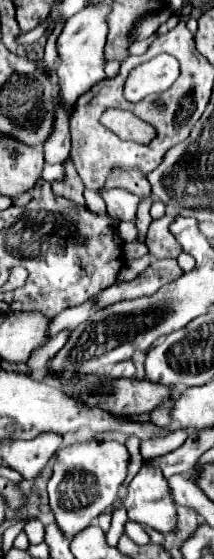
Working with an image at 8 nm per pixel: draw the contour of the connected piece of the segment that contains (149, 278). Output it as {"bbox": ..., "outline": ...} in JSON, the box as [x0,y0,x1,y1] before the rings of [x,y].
{"bbox":[97,260,183,306],"outline":[[[153,260],[151,266],[147,266],[147,270],[143,274],[139,274],[135,280],[123,282],[123,284],[113,284],[113,286],[105,288],[97,296],[97,306],[109,306],[119,300],[155,294],[163,284],[169,284],[171,280],[179,278],[181,274],[183,274],[183,270],[179,268],[177,260]]]}

